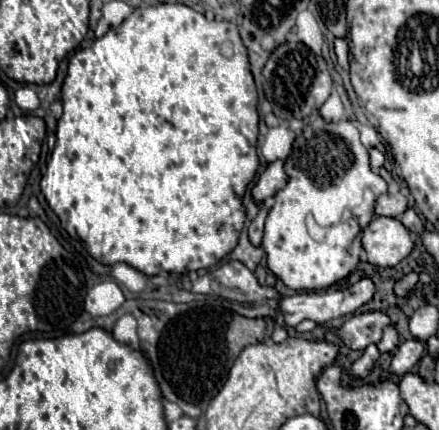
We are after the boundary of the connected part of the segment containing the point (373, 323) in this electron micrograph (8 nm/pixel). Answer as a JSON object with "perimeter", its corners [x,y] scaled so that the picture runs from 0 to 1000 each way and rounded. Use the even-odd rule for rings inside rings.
{"perimeter":[[[872,723],[809,728],[768,765],[768,779],[795,812],[827,816],[836,802],[868,793],[868,770],[882,756],[886,737]]]}

